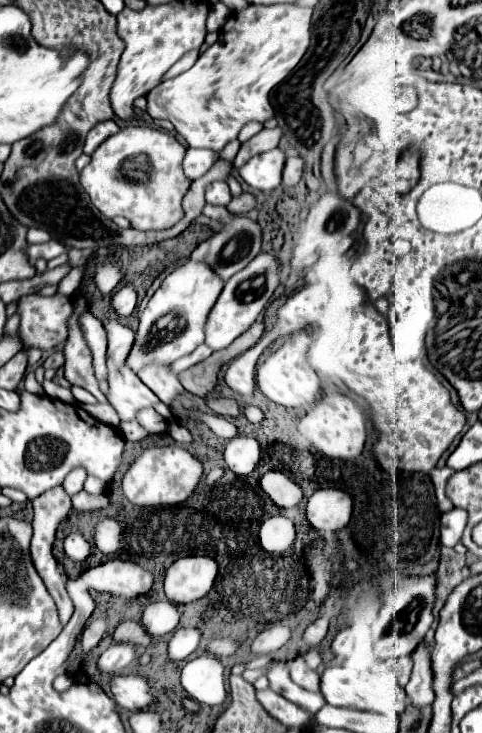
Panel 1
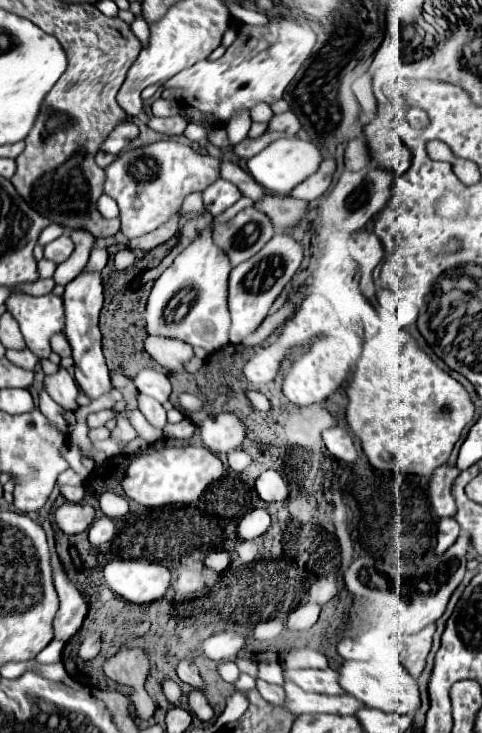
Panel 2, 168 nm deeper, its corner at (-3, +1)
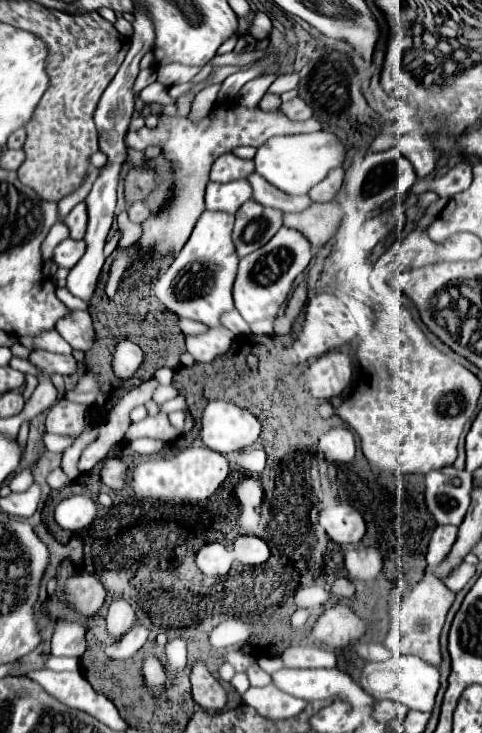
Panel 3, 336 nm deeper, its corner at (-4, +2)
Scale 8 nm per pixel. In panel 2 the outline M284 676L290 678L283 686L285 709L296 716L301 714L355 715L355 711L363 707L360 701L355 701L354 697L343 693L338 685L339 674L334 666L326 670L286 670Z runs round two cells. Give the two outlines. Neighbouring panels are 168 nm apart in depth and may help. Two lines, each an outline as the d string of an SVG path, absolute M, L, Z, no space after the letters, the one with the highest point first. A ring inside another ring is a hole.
M336 668L326 670L286 670L286 678L295 682L305 692L313 692L327 695L342 695L343 690L338 685L339 674Z
M286 680L283 687L285 709L296 716L301 714L355 715L355 711L363 707L360 701L355 701L349 694L327 695L305 692L290 680Z

